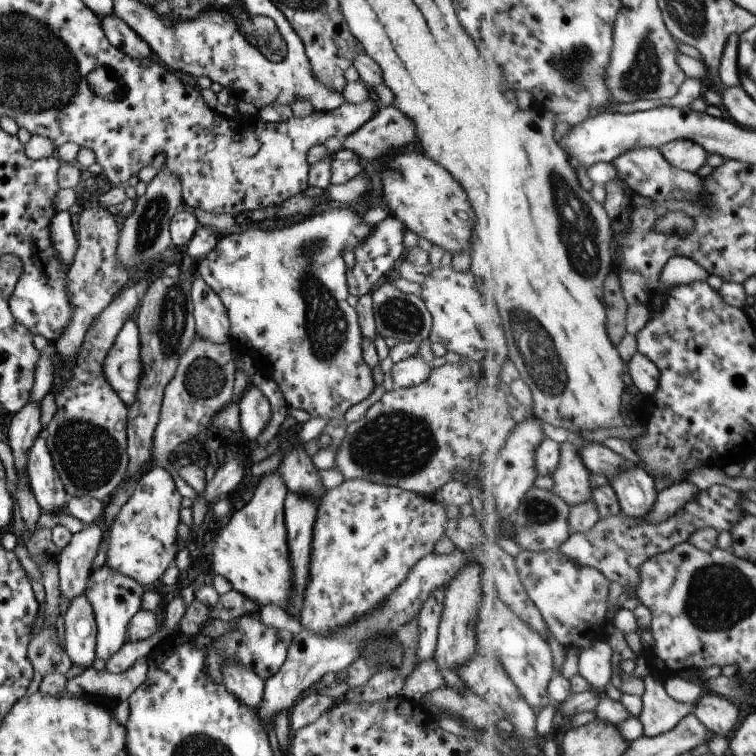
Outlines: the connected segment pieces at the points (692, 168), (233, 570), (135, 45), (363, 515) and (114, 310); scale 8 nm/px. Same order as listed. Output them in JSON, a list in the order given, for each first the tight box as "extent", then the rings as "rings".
[{"extent":[660,139,709,173],"rings":[[[679,139],[660,150],[673,166],[690,173],[698,172],[702,166],[709,164],[708,150],[697,141]]]},{"extent":[212,472,293,610],"rings":[[[279,472],[262,477],[254,488],[253,498],[238,512],[232,514],[228,524],[220,528],[212,544],[212,562],[215,575],[220,575],[232,583],[233,588],[243,596],[251,599],[259,608],[272,604],[287,610],[287,601],[293,592],[291,586],[291,567],[287,548],[287,531],[285,526],[285,501],[288,495],[285,481]]]},{"extent":[100,14,152,60],"rings":[[[114,14],[100,18],[102,31],[113,48],[120,49],[121,52],[134,60],[152,54],[146,42],[139,38],[138,34],[131,30],[120,18],[117,18]]]},{"extent":[299,480,447,633],"rings":[[[344,480],[337,488],[327,490],[324,499],[317,508],[317,518],[313,533],[313,544],[310,564],[310,583],[305,593],[305,604],[301,611],[299,622],[304,629],[311,632],[327,633],[337,627],[349,624],[358,616],[366,615],[373,611],[375,607],[381,607],[381,603],[406,579],[410,570],[424,557],[435,551],[435,545],[445,534],[447,516],[444,508],[445,504],[436,497],[422,497],[417,493],[403,490],[399,487],[390,487],[384,484],[374,483],[368,480]]]},{"extent":[44,278,156,502],"rings":[[[156,278],[140,280],[122,290],[93,321],[73,365],[71,380],[55,396],[56,413],[45,428],[47,436],[44,439],[65,492],[72,497],[88,496],[106,502],[127,476],[129,410],[103,376],[103,366],[120,330],[141,304],[149,284]]]}]

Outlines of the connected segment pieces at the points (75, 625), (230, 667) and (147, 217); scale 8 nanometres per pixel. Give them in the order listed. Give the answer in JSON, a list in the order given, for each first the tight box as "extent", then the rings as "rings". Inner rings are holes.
[{"extent":[64,593,97,669],"rings":[[[83,593],[74,599],[64,614],[64,650],[72,666],[88,669],[97,658],[97,625],[88,598]]]},{"extent":[221,660,266,708],"rings":[[[225,660],[225,667],[221,668],[223,688],[228,689],[235,698],[238,698],[249,708],[258,708],[262,701],[266,687],[265,681],[251,669],[244,667],[238,661]]]},{"extent":[116,169,184,271],"rings":[[[165,169],[148,184],[146,194],[136,198],[132,214],[126,218],[119,238],[116,250],[116,259],[119,266],[126,271],[137,268],[140,264],[146,264],[150,260],[156,260],[164,255],[172,246],[169,225],[178,209],[184,206],[182,190],[179,179]]]}]

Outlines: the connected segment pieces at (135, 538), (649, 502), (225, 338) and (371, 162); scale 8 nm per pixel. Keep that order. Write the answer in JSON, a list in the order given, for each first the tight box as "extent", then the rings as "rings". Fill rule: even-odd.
[{"extent":[105,467,181,588],"rings":[[[153,467],[144,473],[108,534],[105,564],[112,571],[136,580],[144,588],[151,588],[160,581],[180,550],[177,526],[181,522],[181,498],[172,476],[164,468]]]},{"extent":[610,466,660,520],"rings":[[[644,466],[626,467],[619,475],[610,480],[618,494],[623,512],[626,516],[645,520],[657,507],[660,496],[656,480]]]},{"extent":[191,278,230,344],"rings":[[[202,278],[191,285],[191,300],[196,334],[212,343],[230,344],[226,308]]]},{"extent":[342,105,414,168],"rings":[[[392,105],[384,110],[378,110],[366,124],[364,124],[356,133],[348,136],[348,139],[342,142],[342,149],[350,149],[362,160],[366,160],[369,168],[376,168],[377,161],[384,158],[392,146],[394,148],[403,148],[410,142],[414,142],[414,128],[410,120],[404,120],[404,116]]]}]

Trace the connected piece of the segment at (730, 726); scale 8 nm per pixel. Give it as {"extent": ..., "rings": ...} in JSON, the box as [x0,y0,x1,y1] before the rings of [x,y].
{"extent":[695,692,742,738],"rings":[[[706,692],[696,706],[695,714],[712,733],[727,738],[732,731],[737,731],[742,716],[738,702],[717,693]]]}

